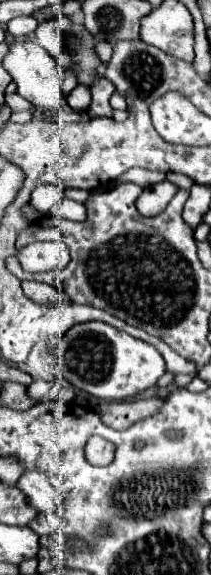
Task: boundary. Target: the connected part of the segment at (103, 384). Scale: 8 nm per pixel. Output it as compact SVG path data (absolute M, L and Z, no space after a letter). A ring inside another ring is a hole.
M102 321L78 323L68 329L50 349L54 353L54 375L64 377L74 387L110 401L120 401L122 397L138 395L148 387L156 385L158 377L164 375L162 355L148 343L126 335Z

